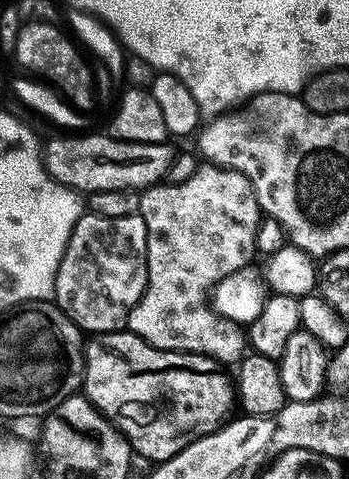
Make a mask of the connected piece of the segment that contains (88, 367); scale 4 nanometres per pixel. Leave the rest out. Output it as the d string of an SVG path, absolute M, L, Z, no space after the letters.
M129 331L99 333L91 336L84 345L82 358L82 389L95 409L126 436L135 454L147 457L150 463L172 459L196 439L214 433L227 420L226 412L232 401L232 383L222 374L217 361L199 353L164 351L149 345Z

